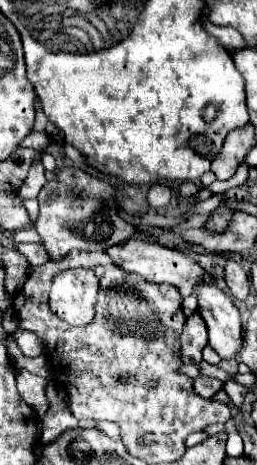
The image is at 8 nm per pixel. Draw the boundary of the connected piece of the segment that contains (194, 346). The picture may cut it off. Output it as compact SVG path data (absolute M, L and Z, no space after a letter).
M192 313L186 317L186 325L180 333L180 359L182 363L202 363L202 349L208 343L206 323L200 317L200 313Z

